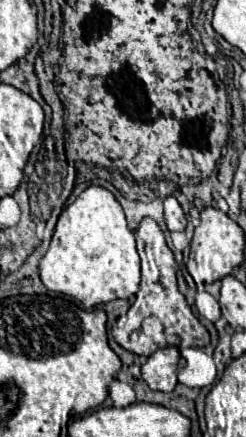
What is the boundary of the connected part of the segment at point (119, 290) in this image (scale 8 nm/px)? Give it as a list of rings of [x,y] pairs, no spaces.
[[[90,186],[64,208],[38,270],[48,290],[80,300],[86,310],[118,298],[134,298],[140,284],[140,258],[134,234],[126,226],[124,210],[112,192]]]

